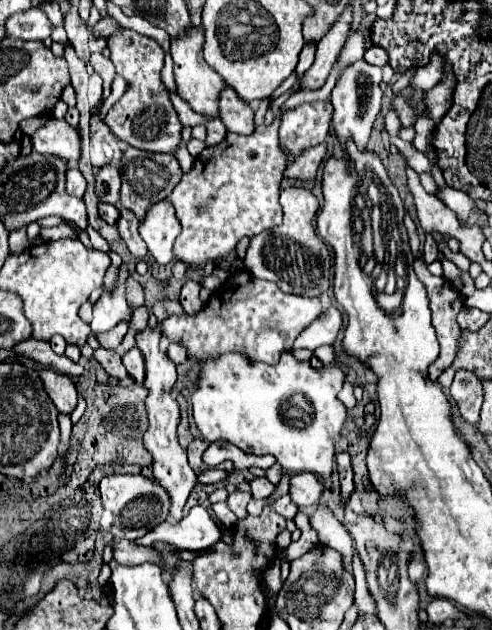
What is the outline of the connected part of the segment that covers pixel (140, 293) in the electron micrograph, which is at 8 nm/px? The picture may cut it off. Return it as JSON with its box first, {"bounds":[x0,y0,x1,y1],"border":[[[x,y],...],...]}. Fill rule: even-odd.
{"bounds":[126,278,144,308],"border":[[[130,278],[126,284],[126,290],[128,290],[128,302],[132,304],[132,308],[138,308],[144,304],[144,290],[136,280]]]}

